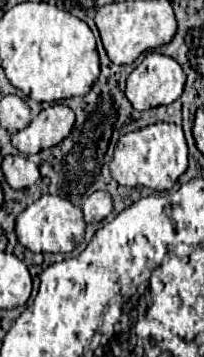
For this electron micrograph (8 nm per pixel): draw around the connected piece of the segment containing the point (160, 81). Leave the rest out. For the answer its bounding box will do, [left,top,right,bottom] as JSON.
[126,54,186,110]

